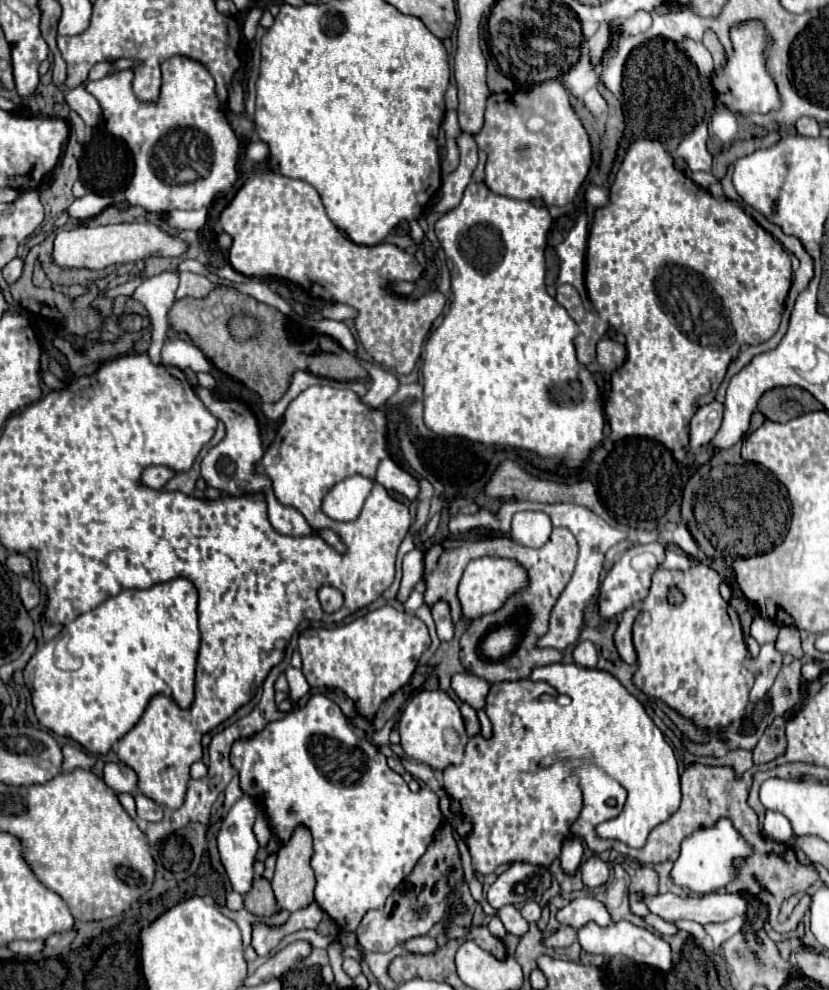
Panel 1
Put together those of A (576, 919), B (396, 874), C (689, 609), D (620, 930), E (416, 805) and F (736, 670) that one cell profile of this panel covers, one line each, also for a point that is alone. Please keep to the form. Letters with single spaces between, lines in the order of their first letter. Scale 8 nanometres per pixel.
A
B E
C F
D

